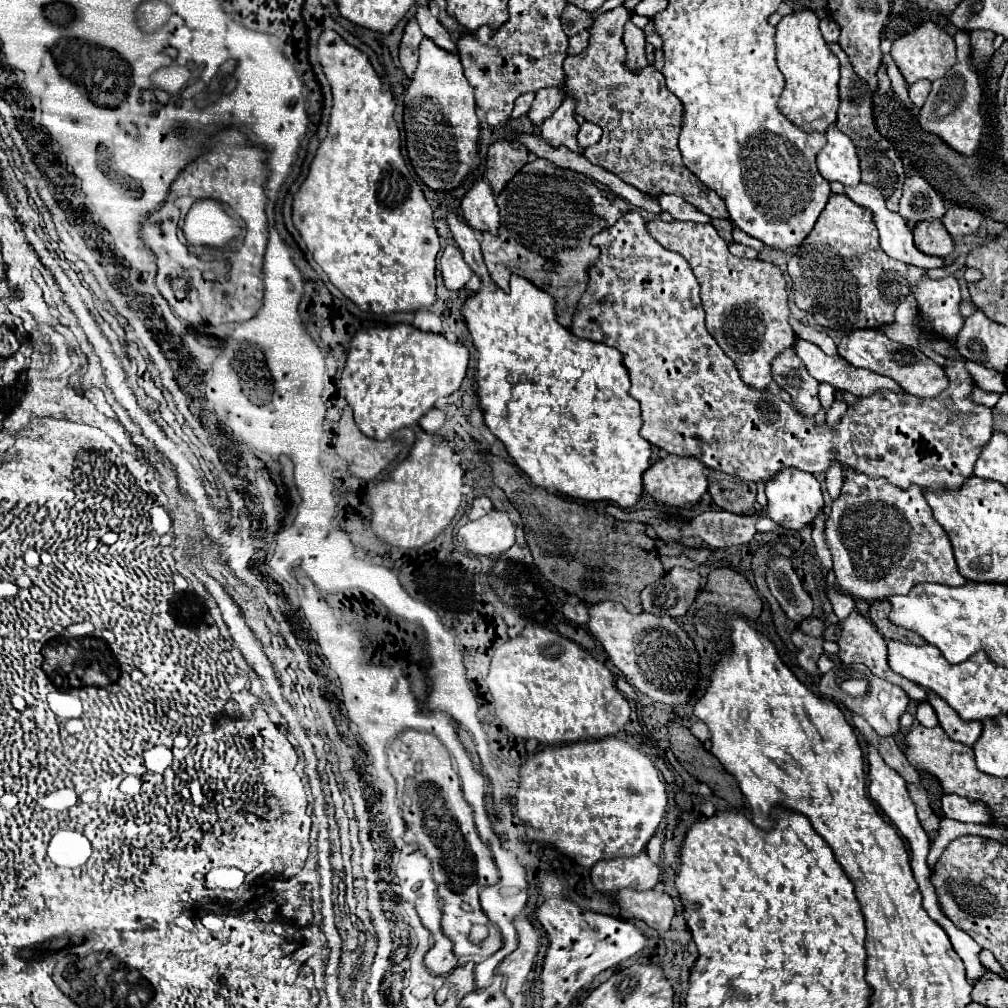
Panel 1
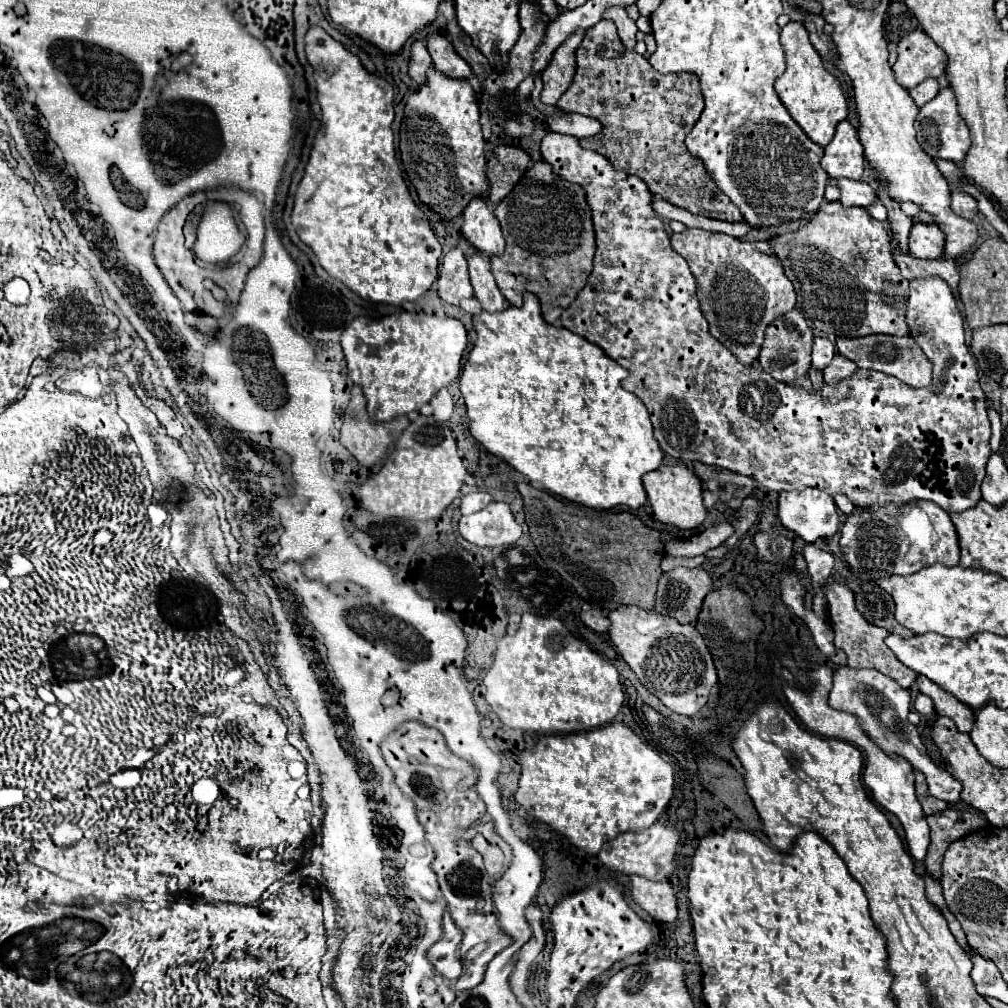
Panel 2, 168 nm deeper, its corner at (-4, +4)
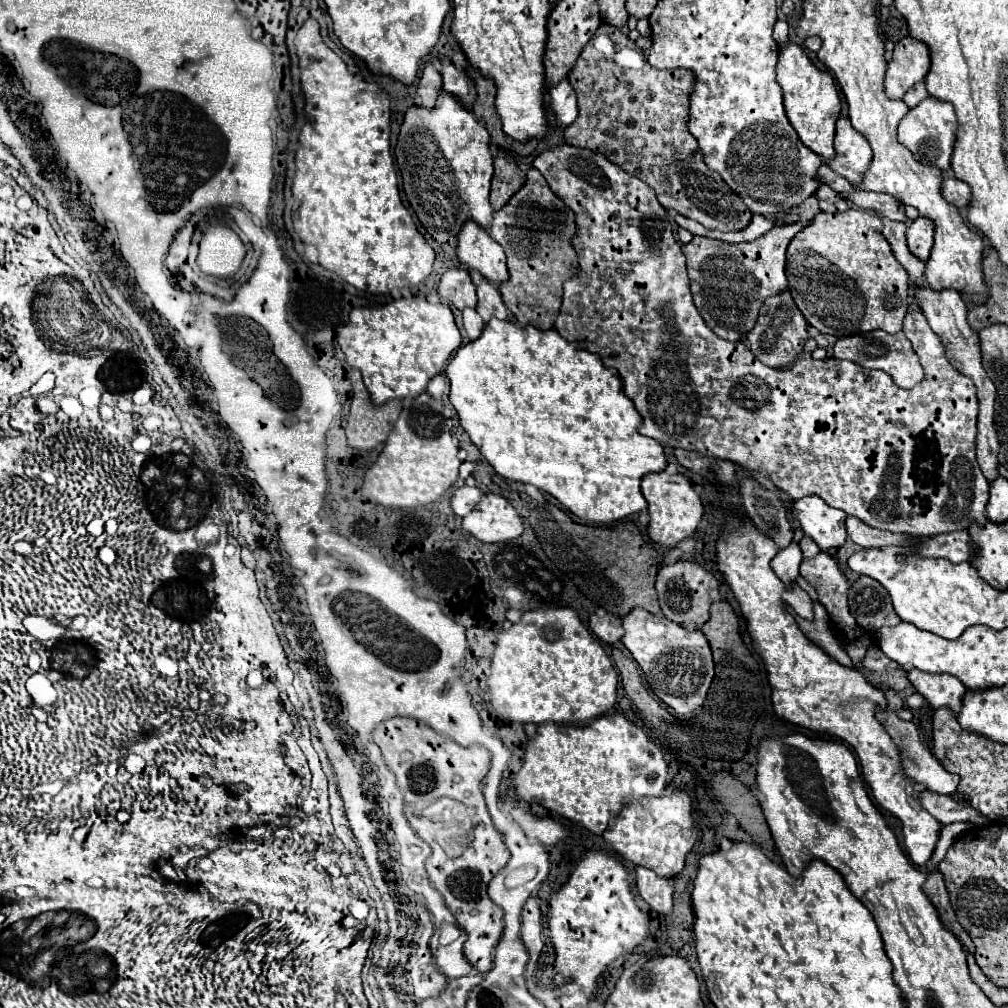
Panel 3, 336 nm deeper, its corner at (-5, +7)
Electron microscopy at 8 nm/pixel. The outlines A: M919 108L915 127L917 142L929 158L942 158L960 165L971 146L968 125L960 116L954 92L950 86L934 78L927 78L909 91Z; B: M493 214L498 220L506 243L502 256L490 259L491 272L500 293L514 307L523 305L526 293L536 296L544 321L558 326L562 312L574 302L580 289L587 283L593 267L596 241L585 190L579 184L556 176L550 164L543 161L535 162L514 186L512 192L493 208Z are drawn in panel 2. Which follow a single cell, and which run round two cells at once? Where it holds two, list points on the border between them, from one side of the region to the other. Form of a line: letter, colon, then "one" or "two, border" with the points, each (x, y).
A: two, border (942, 83), (937, 93), (919, 109)
B: one

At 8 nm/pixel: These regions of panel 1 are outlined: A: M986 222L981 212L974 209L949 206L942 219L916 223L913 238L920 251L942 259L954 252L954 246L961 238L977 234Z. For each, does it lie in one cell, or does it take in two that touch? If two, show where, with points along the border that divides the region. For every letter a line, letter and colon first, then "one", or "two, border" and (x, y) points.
A: two, border (942, 219), (944, 228), (956, 242)

